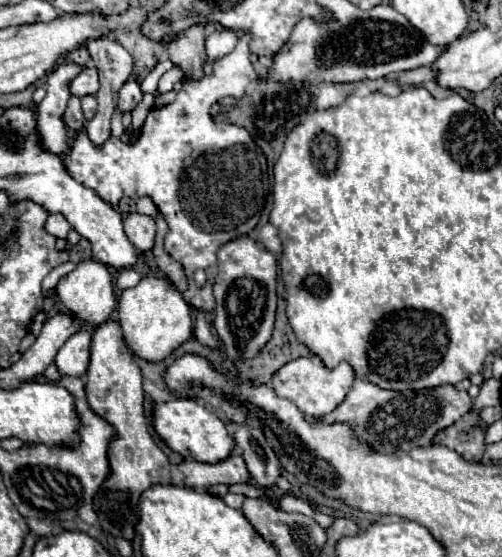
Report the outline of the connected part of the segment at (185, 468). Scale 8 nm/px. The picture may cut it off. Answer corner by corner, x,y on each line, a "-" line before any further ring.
234,452
228,460
218,464
202,464
192,458
186,458
178,466
186,474
186,486
196,490
206,490
214,484
246,484
250,482
250,474
246,470
246,462
242,454

